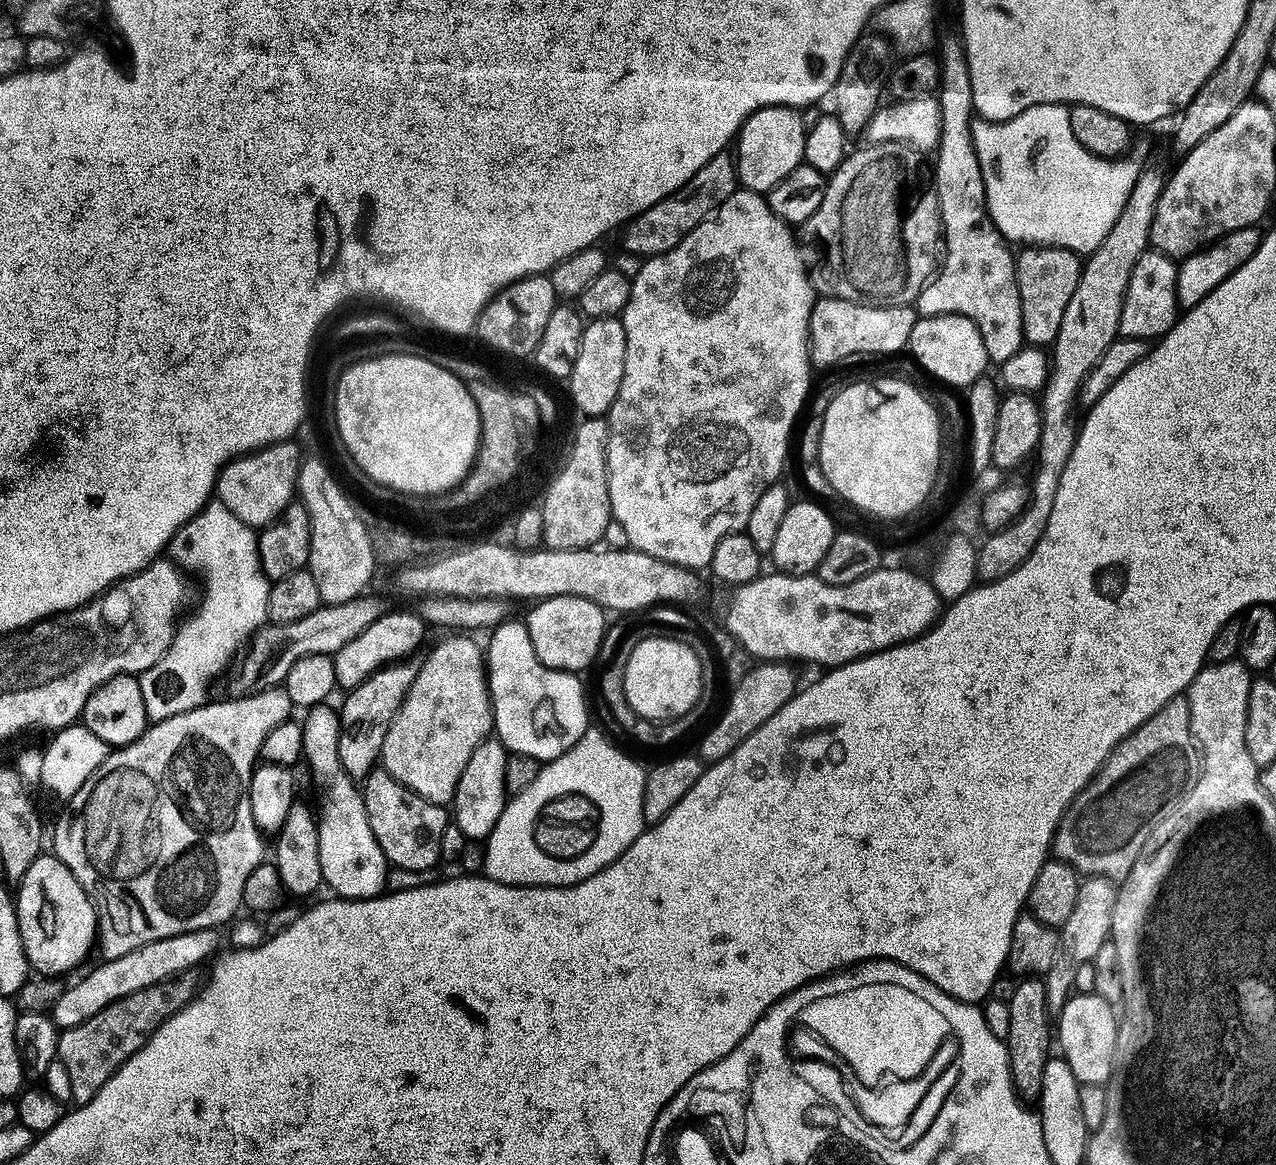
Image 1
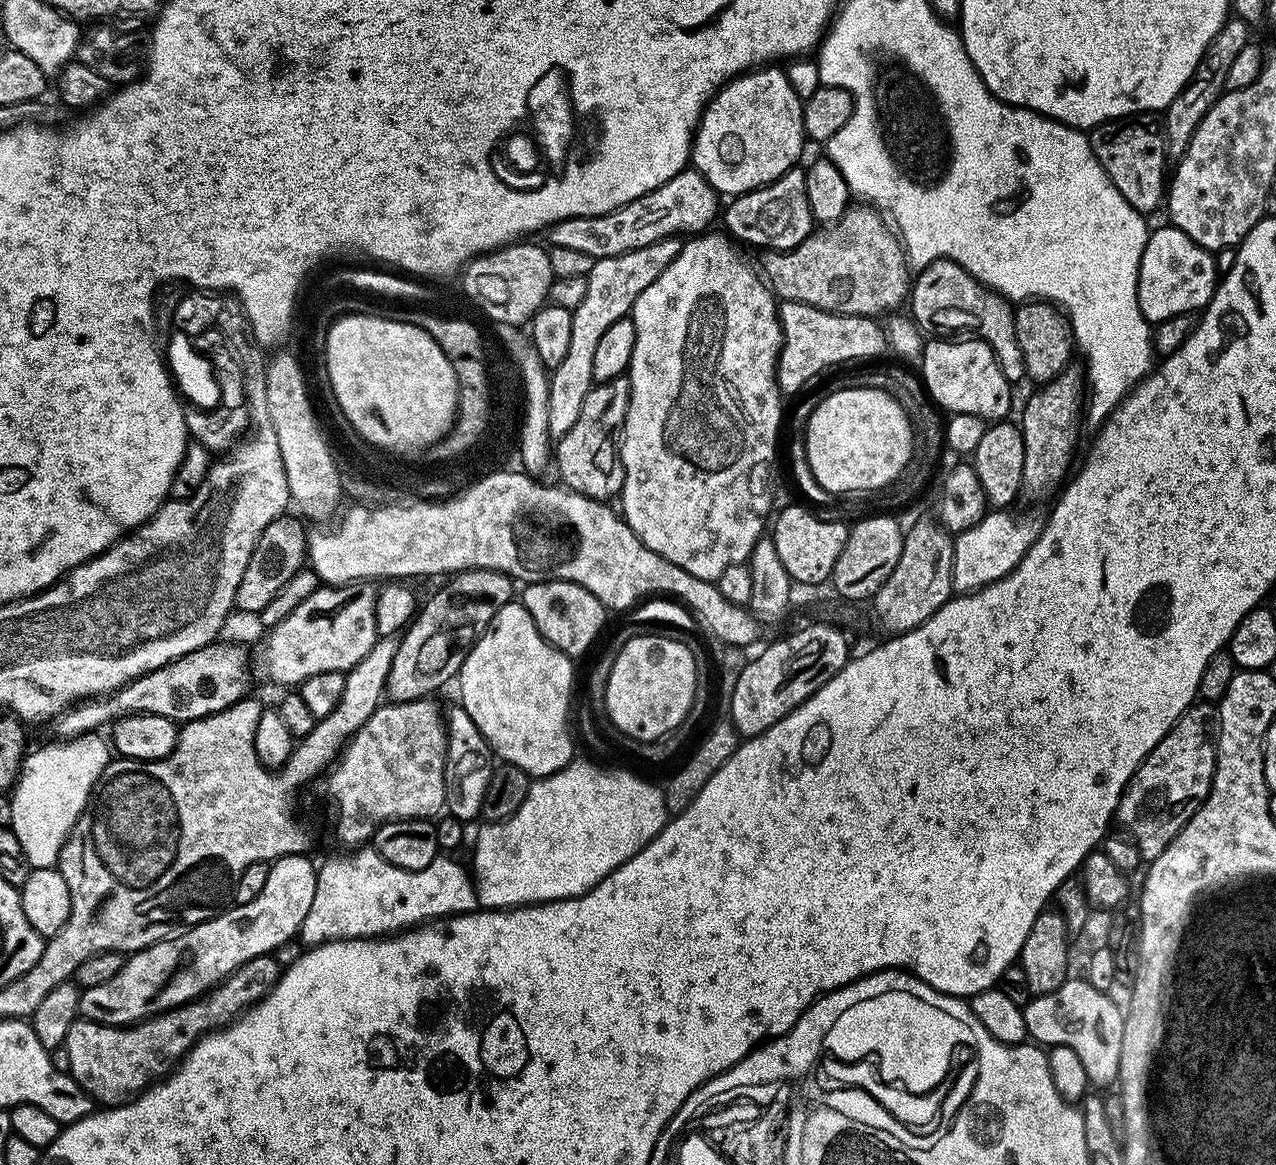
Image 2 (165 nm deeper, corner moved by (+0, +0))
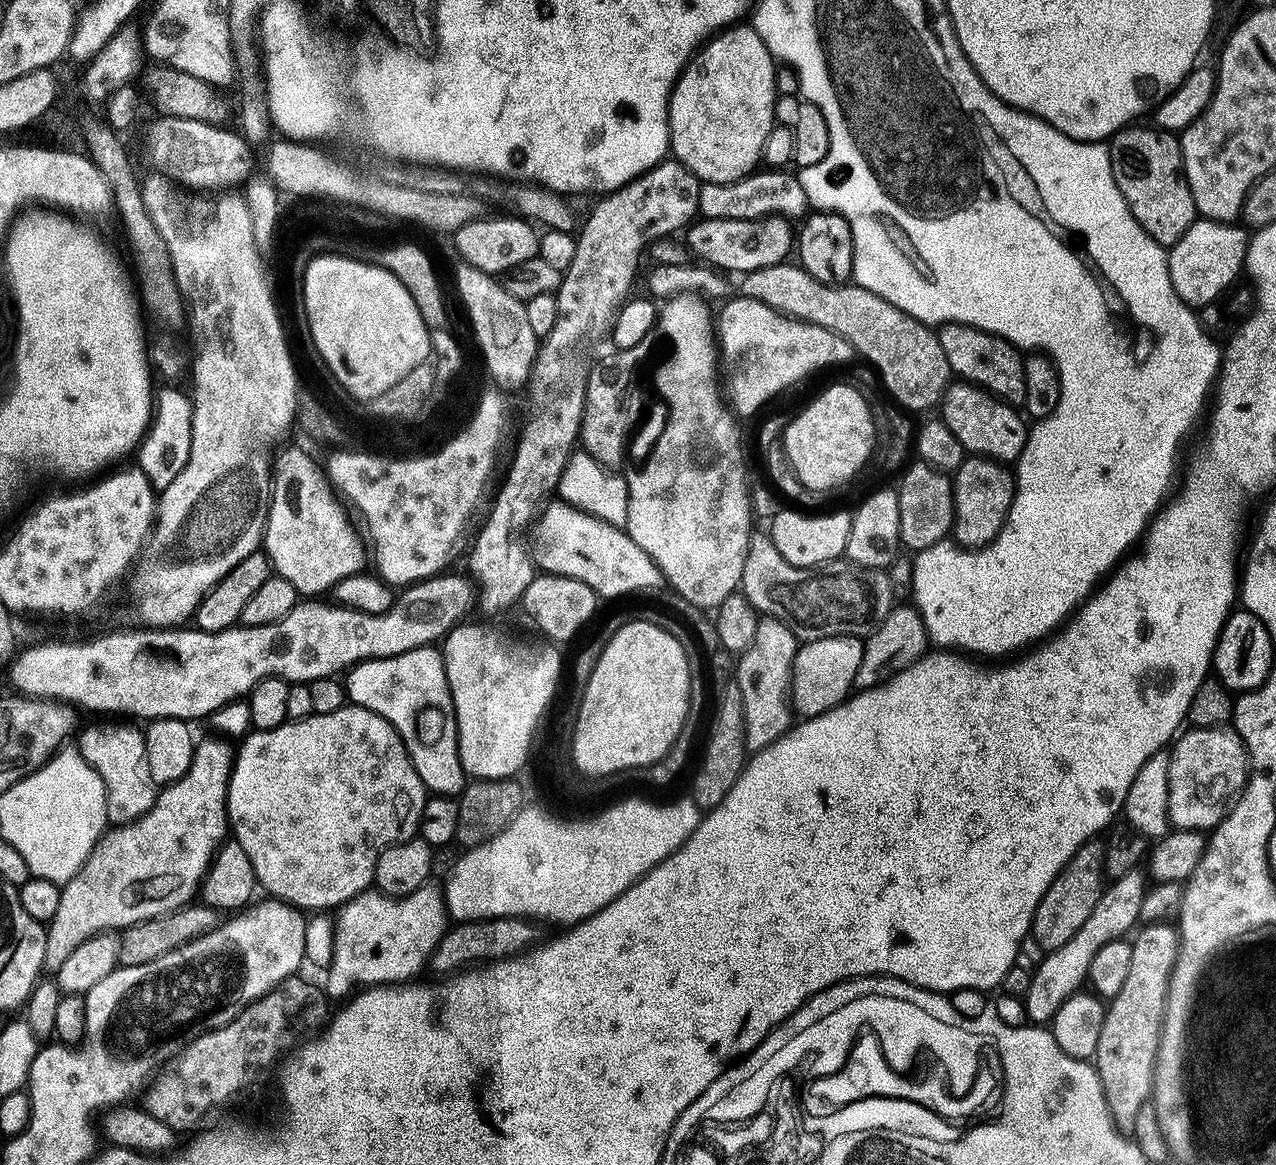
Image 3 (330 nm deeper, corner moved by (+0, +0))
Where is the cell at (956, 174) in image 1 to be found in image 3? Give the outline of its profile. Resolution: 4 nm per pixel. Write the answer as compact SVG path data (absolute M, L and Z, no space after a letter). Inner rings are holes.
M961 324L943 325L938 335L953 373L963 383L974 384L1006 404L1026 405L1026 366L1021 349L994 334Z

